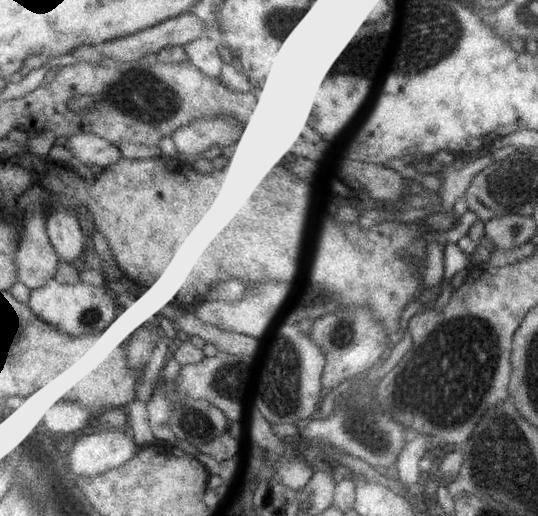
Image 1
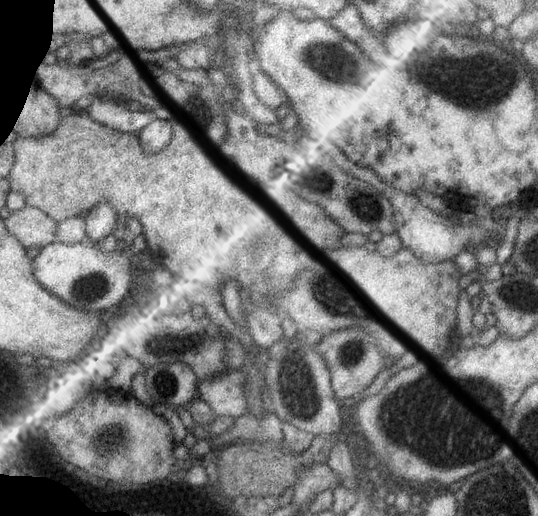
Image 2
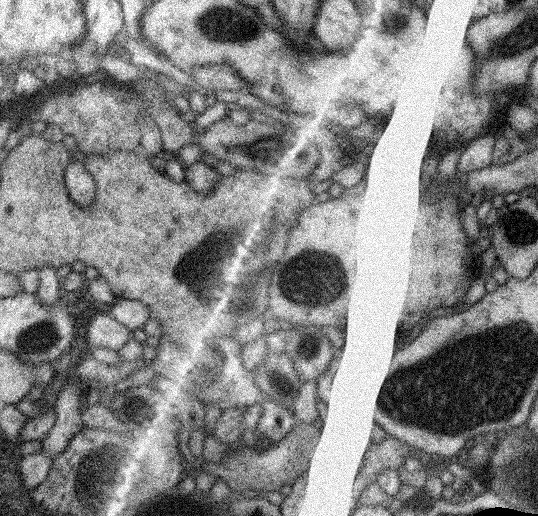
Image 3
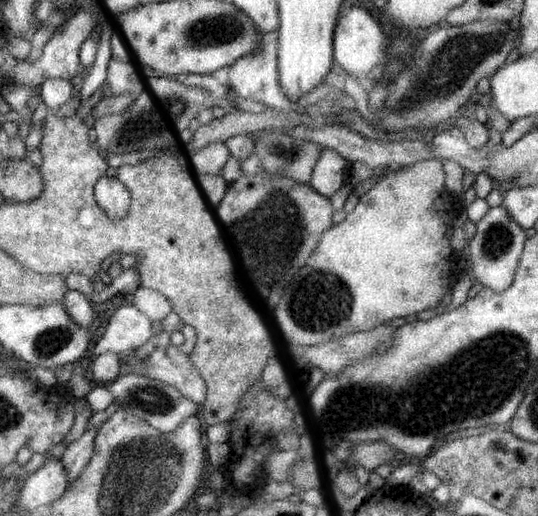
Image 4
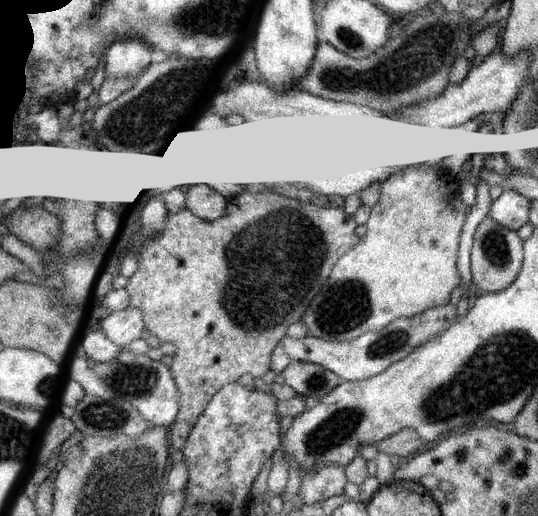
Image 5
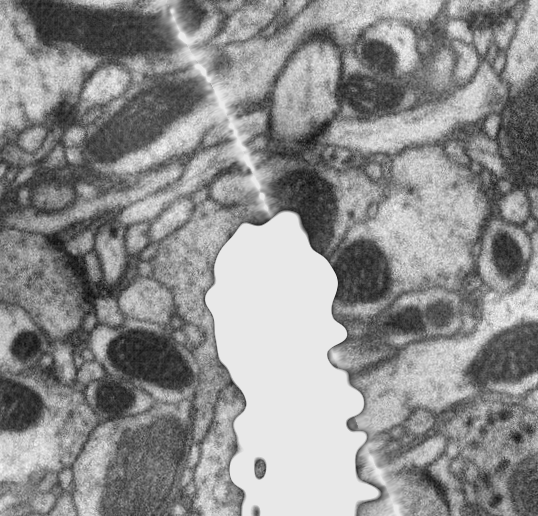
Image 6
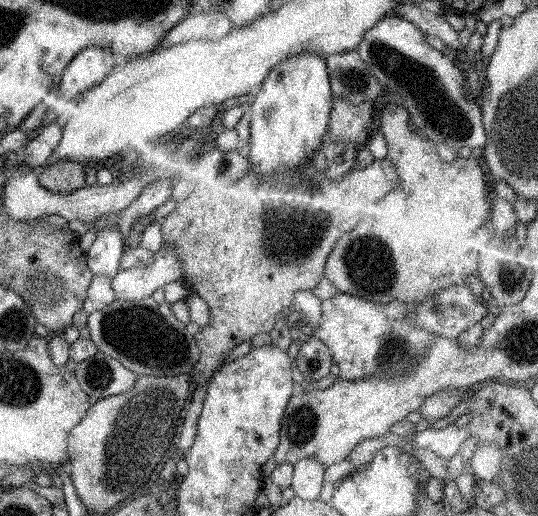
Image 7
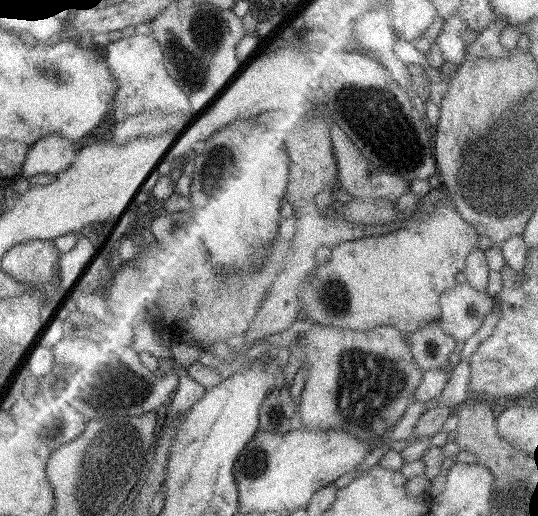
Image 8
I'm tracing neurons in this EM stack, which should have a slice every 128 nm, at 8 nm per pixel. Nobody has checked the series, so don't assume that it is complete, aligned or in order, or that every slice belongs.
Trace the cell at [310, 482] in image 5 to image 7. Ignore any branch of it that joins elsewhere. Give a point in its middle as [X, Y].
[308, 475]

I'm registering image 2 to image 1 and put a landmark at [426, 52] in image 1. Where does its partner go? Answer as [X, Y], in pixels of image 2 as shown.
[492, 97]

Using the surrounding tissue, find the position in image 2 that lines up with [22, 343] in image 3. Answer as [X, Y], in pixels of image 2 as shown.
[53, 299]

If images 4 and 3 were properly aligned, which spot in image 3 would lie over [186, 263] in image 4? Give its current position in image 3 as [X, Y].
[158, 269]

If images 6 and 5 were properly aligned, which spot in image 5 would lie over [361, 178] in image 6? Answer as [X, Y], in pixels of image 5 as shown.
[355, 216]

